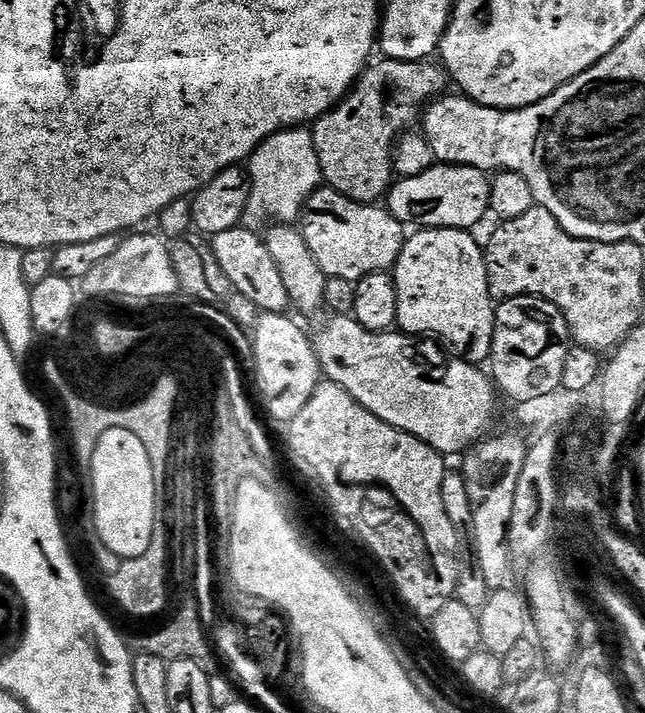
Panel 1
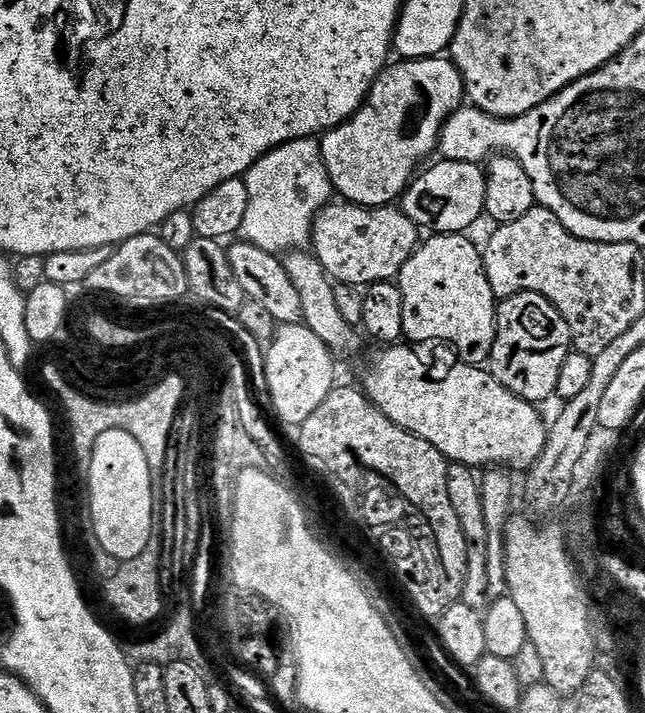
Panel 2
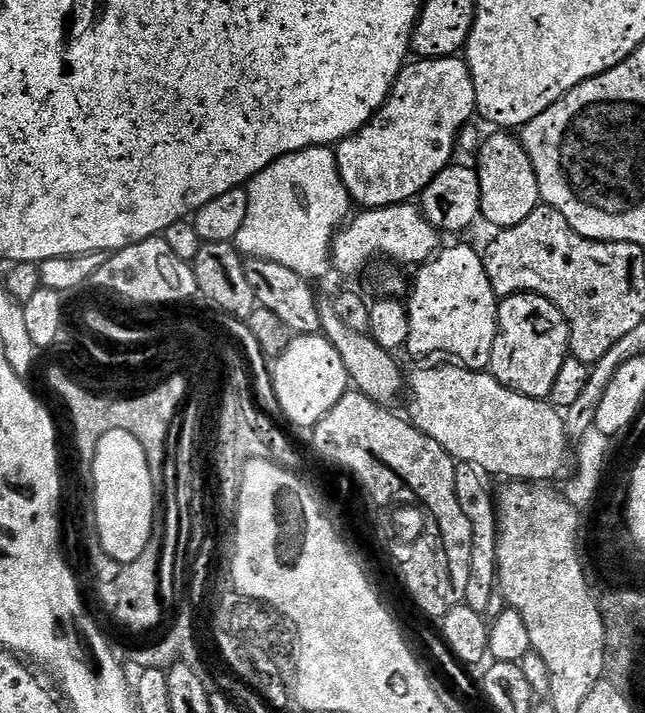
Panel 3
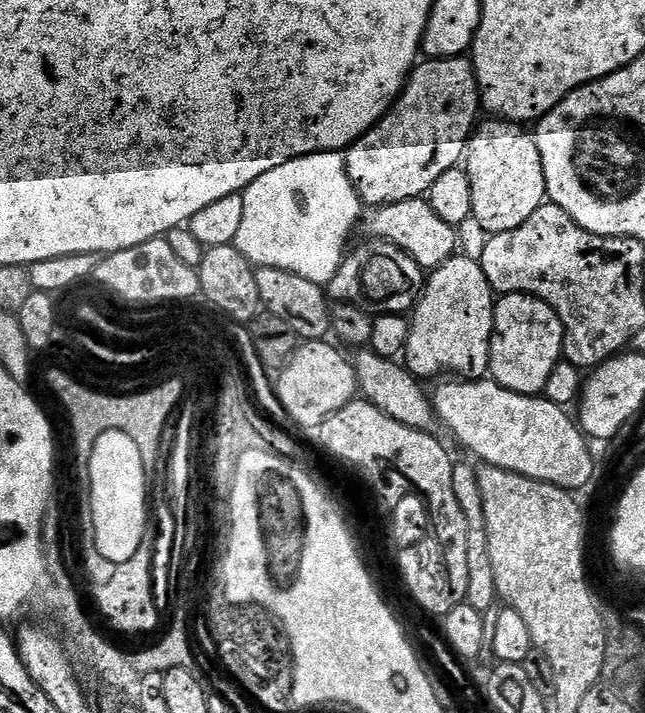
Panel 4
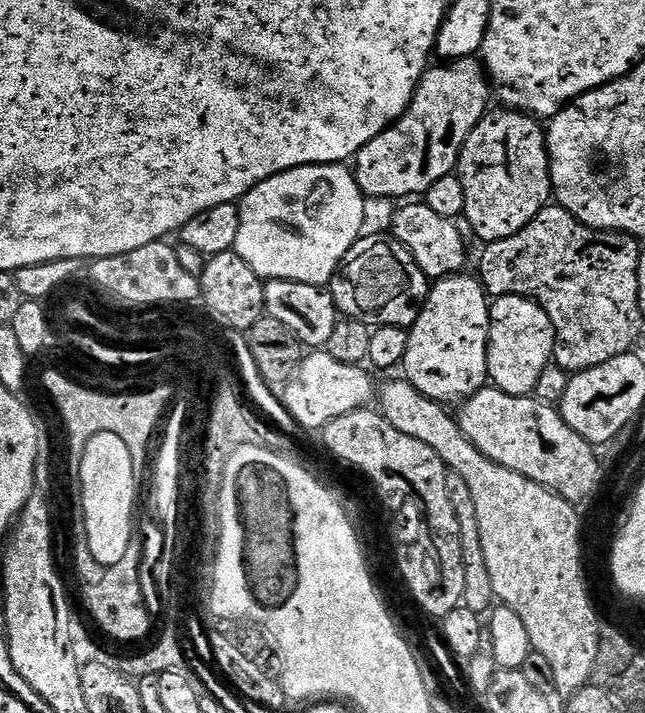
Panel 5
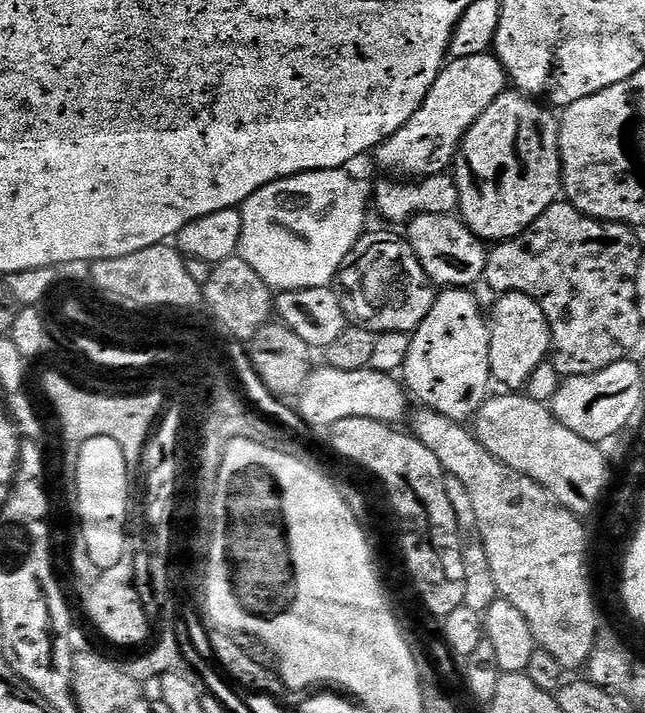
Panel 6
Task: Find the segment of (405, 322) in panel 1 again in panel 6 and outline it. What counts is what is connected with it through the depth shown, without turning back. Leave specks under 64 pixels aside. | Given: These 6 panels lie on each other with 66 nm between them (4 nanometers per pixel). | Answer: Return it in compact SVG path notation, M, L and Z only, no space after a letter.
M445 288L437 295L426 320L411 333L410 354L406 354L402 369L402 380L407 391L415 399L417 396L423 407L432 408L438 414L457 422L468 422L475 417L484 401L489 399L488 387L493 387L494 384L490 370L490 324L485 309L484 312L480 309L479 302L472 294L466 288Z

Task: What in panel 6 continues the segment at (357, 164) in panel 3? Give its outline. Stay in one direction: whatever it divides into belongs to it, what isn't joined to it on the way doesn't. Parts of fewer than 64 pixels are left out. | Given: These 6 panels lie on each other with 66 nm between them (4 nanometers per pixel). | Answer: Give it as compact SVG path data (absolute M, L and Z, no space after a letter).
M491 51L473 54L471 58L449 59L434 86L430 86L430 94L426 94L422 106L414 110L410 122L374 149L377 166L384 174L395 174L400 178L445 175L453 167L456 153L470 126L486 114L486 106L501 96L509 84L502 62Z

